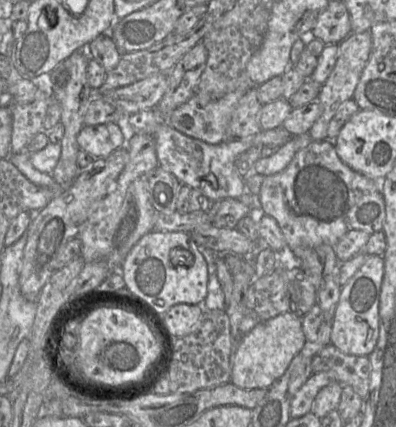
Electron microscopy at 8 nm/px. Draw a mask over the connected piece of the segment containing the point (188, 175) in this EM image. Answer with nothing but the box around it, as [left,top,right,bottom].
[117,109,293,215]

